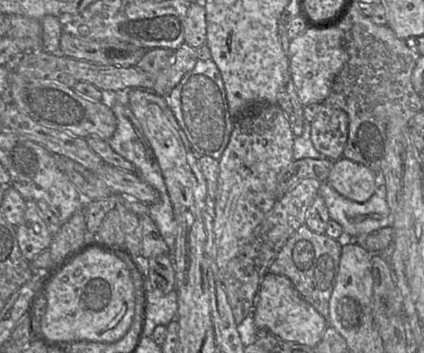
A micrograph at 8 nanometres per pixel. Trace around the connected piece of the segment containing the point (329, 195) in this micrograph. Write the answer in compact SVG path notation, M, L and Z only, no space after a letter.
M327 182L321 183L319 194L324 199L331 220L339 223L348 237L358 237L383 227L392 227L392 214L387 204L384 184L377 186L373 195L363 203L342 196Z

